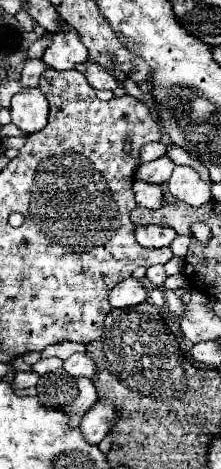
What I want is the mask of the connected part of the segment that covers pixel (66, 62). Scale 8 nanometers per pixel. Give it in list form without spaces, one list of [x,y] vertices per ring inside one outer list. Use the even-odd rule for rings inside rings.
[[[64,27],[58,33],[46,33],[46,37],[50,37],[50,47],[46,49],[42,61],[52,69],[66,71],[88,61],[88,51],[74,29]]]

